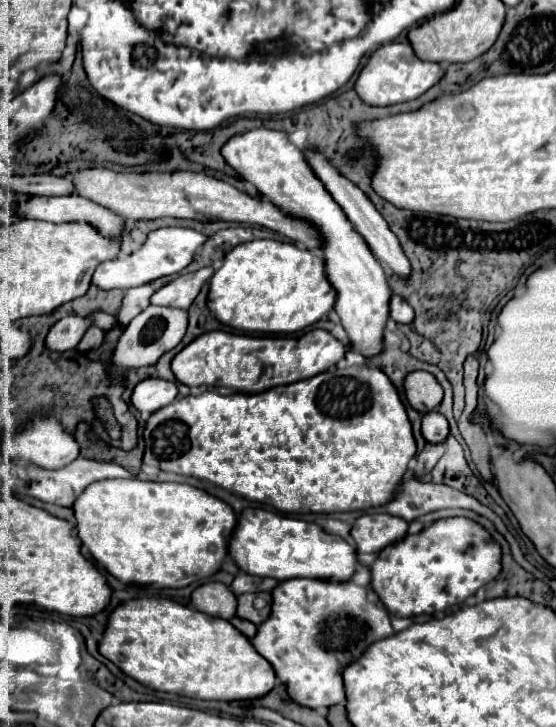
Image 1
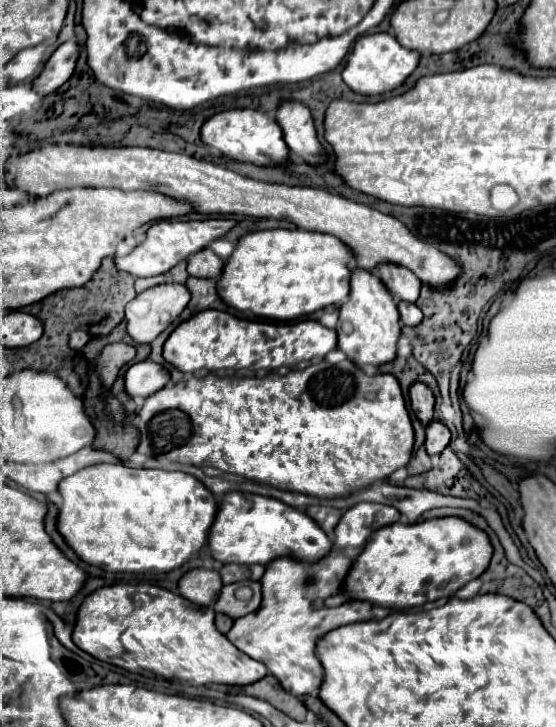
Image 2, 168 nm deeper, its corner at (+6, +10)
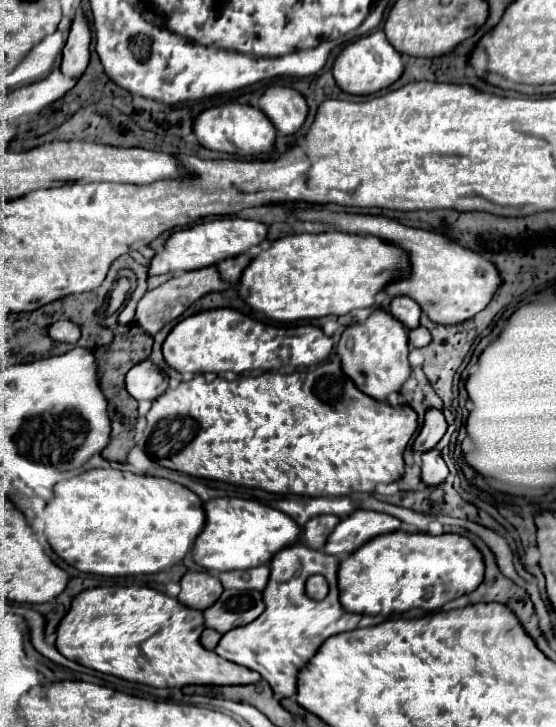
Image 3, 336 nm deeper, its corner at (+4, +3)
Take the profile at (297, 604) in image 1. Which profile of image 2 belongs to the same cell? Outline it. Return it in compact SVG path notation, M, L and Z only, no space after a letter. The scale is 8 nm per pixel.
M332 551L330 557L318 561L322 565L308 565L288 557L274 559L266 565L266 573L262 577L262 605L258 611L248 613L242 619L234 621L234 627L226 633L226 637L246 655L256 661L262 661L266 669L280 681L280 685L296 697L306 697L318 693L324 681L324 667L316 657L316 643L328 631L372 619L372 605L368 601L348 599L338 607L322 607L314 609L314 599L326 599L330 595L342 593L346 573L352 567L348 557Z

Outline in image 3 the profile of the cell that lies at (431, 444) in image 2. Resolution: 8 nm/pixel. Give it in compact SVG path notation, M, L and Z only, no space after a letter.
M432 450L432 452L426 452L422 456L422 482L426 486L438 486L446 480L448 476L448 468L440 456L438 450Z

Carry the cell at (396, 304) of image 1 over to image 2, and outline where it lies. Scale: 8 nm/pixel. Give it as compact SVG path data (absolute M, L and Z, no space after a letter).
M398 301L398 311L400 311L400 321L404 325L418 325L422 321L422 311L414 303Z

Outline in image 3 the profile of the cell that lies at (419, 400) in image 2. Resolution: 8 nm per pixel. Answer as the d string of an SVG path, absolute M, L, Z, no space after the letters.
M434 408L428 410L426 418L424 418L424 426L412 444L412 450L416 454L424 454L424 452L436 448L436 444L444 436L444 432L446 432L446 420L444 420L442 412L434 410Z

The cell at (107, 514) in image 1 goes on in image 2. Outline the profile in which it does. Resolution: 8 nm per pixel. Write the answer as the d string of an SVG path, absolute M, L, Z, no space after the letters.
M122 463L86 467L74 473L74 477L66 477L58 491L64 501L58 515L60 533L80 559L106 571L168 573L182 567L208 541L208 529L218 511L214 495L192 475L160 469L130 469Z

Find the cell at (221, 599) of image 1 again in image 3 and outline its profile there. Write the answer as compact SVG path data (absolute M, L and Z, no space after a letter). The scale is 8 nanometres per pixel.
M186 572L180 580L180 586L182 590L178 594L178 600L194 610L212 606L224 590L220 580L208 572Z

